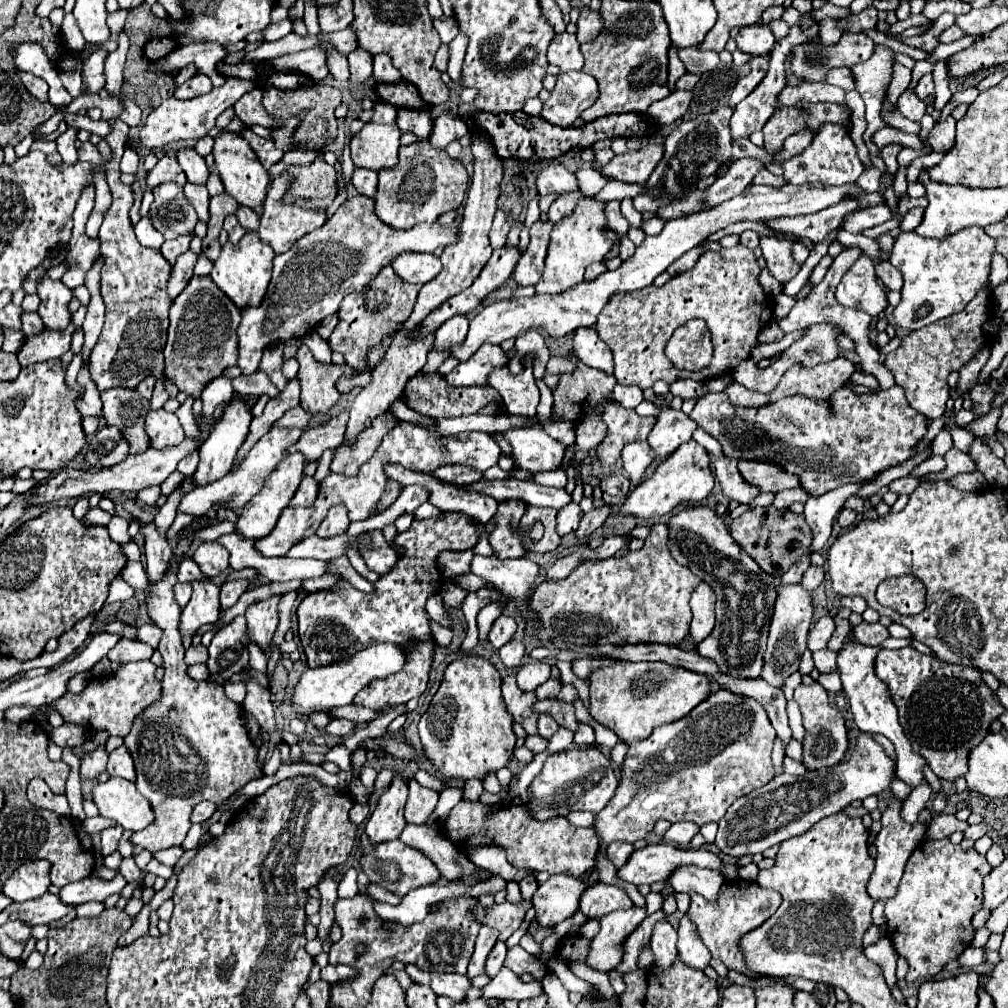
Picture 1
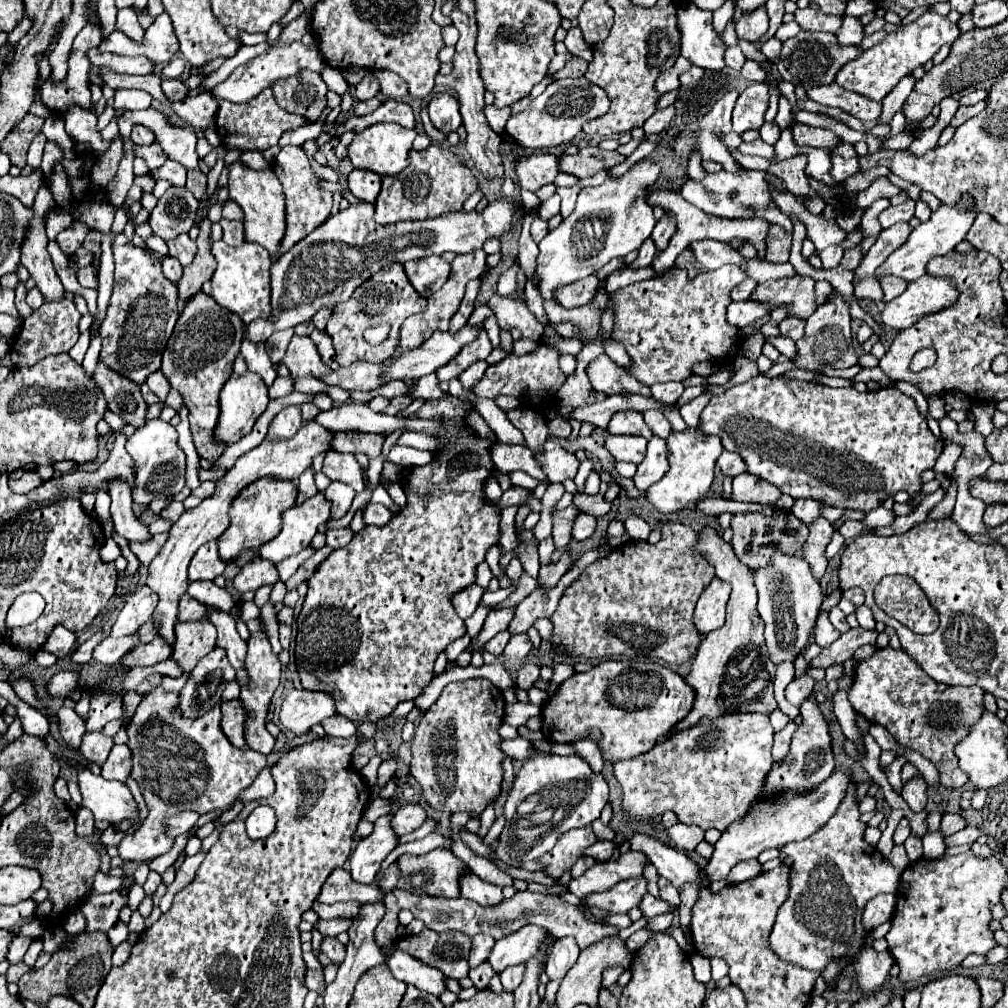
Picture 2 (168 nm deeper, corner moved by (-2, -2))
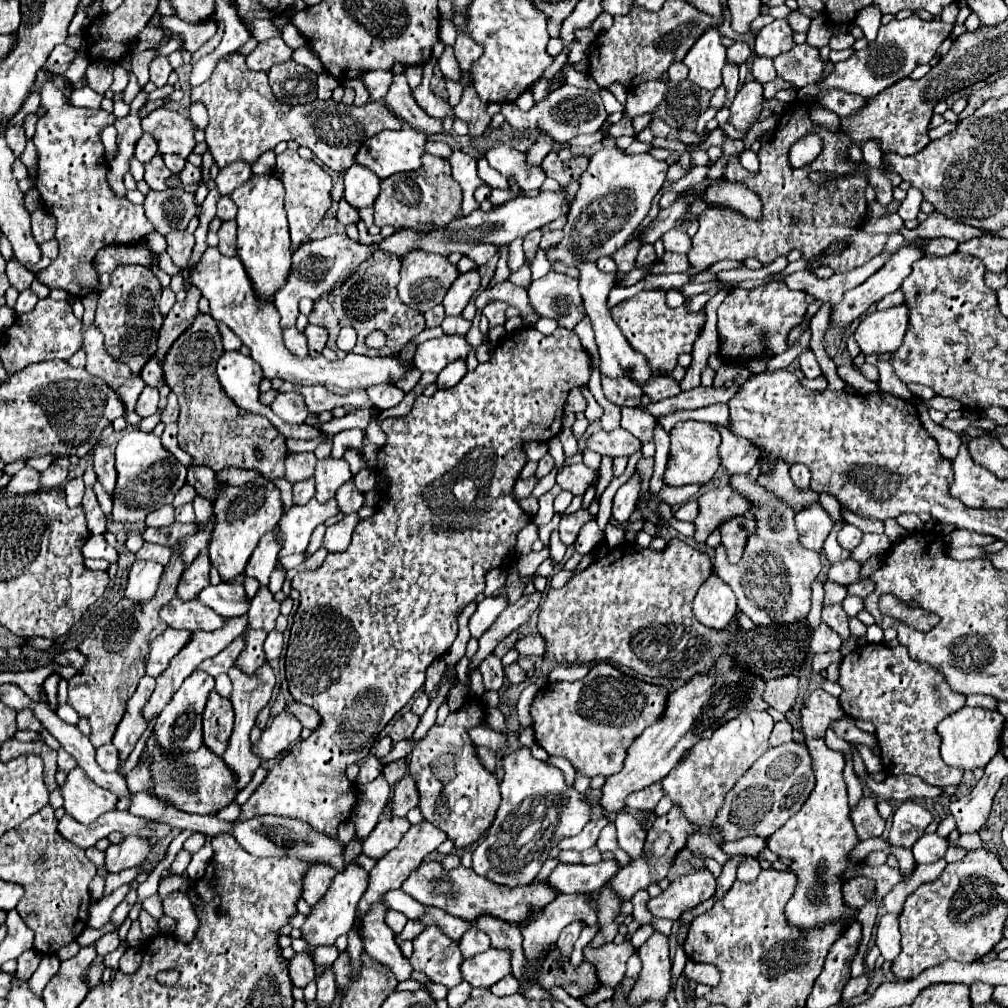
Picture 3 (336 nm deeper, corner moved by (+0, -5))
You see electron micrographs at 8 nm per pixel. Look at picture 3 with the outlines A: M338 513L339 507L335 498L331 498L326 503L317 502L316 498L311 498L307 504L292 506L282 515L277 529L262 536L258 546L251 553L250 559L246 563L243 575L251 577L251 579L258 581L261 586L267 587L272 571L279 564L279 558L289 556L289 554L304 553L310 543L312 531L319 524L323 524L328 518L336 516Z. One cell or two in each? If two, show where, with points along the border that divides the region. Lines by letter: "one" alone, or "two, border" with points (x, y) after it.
A: two, border (277, 529), (275, 538), (280, 545), (277, 554), (279, 557)

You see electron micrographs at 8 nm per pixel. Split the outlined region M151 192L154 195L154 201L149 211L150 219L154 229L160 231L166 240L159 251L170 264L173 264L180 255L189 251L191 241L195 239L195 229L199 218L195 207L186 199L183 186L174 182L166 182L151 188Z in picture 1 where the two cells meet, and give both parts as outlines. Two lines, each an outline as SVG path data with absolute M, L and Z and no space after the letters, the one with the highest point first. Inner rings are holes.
M166 182L151 188L151 192L154 201L149 211L150 219L165 240L177 239L196 229L199 218L195 207L186 199L183 186Z
M192 230L189 234L179 235L177 239L164 241L159 251L170 264L173 264L180 255L189 251L193 239L195 239L195 230Z

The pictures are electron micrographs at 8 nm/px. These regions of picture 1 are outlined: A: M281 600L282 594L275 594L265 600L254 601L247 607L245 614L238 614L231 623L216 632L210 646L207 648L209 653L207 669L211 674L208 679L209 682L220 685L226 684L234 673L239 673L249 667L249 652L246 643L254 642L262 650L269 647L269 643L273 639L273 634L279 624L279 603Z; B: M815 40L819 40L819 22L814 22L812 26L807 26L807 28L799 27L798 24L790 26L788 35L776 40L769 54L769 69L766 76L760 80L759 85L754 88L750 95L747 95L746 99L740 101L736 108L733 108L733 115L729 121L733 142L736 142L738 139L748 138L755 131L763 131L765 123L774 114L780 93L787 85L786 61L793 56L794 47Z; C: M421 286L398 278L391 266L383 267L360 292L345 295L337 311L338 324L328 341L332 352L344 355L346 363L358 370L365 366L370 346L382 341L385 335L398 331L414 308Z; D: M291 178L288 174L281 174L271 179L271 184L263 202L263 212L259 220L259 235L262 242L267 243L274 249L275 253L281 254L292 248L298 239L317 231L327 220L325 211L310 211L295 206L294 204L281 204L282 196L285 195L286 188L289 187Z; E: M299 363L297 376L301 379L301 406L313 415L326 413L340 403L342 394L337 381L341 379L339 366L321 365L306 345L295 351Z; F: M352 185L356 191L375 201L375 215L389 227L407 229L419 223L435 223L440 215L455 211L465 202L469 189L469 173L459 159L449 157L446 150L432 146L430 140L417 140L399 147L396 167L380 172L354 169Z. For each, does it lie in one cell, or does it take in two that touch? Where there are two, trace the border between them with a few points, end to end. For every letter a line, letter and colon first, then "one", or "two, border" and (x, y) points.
A: two, border (245, 614), (246, 629), (253, 641)
B: one
C: one
D: one
E: one
F: two, border (378, 172), (376, 185), (374, 197)

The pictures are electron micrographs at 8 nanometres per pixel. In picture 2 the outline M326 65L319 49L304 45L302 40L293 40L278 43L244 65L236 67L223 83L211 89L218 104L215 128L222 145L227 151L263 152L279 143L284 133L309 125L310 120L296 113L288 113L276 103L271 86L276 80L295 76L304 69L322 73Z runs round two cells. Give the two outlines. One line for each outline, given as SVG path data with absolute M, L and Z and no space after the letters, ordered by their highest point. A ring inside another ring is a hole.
M301 41L283 42L266 49L264 53L254 57L251 61L236 67L231 75L220 83L215 89L211 89L211 94L214 99L228 100L232 103L246 103L246 101L255 98L258 93L261 93L264 88L271 87L276 80L281 78L292 77L303 71L322 73L322 70L327 67L327 63L321 56L320 50L316 47L304 45Z
M271 87L264 88L255 98L246 101L246 103L236 104L228 100L217 99L217 104L215 128L227 151L263 152L279 143L279 139L284 133L311 123L304 116L288 113L284 108L281 108L276 103Z

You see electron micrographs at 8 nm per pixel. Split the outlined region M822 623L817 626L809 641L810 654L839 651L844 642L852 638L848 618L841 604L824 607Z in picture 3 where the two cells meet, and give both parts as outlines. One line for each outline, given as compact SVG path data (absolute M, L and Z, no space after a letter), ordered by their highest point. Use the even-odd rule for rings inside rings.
M834 604L830 607L824 607L822 609L821 618L827 627L832 628L836 632L843 642L849 641L852 638L849 628L848 618L841 604Z
M822 621L817 626L814 635L809 641L810 654L839 651L844 646L844 642L832 628L827 627L827 624Z

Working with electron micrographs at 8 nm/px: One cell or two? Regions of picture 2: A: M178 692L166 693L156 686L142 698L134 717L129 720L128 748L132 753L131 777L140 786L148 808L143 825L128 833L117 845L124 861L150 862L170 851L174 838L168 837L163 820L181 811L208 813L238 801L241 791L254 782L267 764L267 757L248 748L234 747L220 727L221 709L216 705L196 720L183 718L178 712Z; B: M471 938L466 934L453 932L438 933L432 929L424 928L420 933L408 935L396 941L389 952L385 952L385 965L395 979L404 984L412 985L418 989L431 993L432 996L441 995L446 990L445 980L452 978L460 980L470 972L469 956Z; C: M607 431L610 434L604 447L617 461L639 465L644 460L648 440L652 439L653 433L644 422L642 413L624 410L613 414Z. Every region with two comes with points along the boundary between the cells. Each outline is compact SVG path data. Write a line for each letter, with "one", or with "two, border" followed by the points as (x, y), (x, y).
A: one
B: two, border (396, 945), (419, 958), (425, 964), (437, 968), (446, 978)
C: two, border (610, 434), (640, 435), (647, 440)

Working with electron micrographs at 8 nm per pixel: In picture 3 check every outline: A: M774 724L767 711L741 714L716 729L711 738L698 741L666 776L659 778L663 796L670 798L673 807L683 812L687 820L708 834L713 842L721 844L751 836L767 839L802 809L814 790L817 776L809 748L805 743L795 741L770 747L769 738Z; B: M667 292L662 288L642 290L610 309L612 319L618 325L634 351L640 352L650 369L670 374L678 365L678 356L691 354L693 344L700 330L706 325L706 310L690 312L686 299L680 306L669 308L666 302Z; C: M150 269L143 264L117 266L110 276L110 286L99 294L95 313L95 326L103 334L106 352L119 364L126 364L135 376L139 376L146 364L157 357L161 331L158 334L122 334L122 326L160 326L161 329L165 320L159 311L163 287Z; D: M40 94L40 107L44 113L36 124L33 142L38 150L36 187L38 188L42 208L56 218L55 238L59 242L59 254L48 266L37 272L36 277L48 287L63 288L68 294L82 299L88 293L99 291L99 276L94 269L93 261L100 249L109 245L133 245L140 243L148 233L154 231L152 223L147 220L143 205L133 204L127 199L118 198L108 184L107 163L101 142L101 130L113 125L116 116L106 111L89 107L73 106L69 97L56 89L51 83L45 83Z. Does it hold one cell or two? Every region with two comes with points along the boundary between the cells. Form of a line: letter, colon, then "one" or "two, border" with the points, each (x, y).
A: two, border (770, 747), (745, 772), (725, 796), (715, 821), (723, 840)
B: one
C: one
D: one

